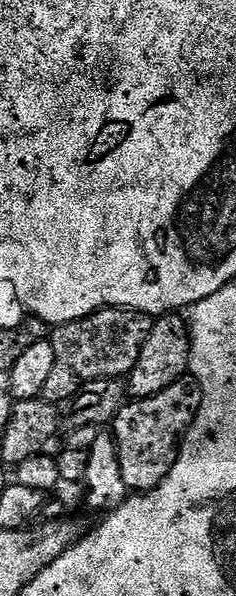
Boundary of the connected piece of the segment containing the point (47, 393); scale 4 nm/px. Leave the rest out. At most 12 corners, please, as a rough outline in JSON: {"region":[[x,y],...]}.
{"region":[[113,307],[57,326],[42,397],[125,378],[153,326]]}

